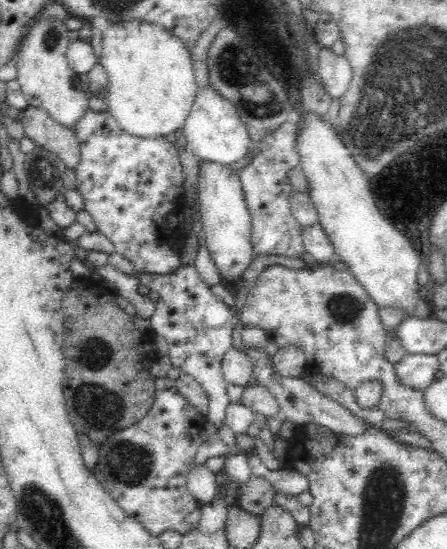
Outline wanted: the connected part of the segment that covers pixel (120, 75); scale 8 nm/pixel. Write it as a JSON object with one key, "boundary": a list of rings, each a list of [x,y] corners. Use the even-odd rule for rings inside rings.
{"boundary":[[[122,19],[109,22],[102,31],[102,56],[100,65],[108,75],[109,93],[105,97],[108,110],[117,120],[121,130],[141,138],[166,136],[183,127],[198,90],[193,75],[193,61],[189,46],[177,38],[171,30],[145,22],[145,20]]]}

